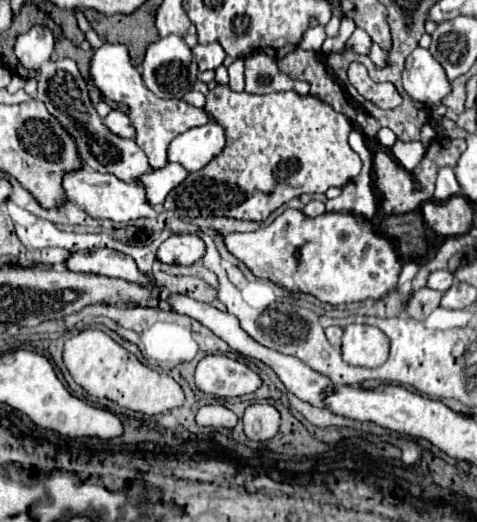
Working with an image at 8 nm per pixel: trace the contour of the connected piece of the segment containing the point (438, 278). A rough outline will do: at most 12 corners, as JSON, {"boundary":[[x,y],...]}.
{"boundary":[[437,270],[429,276],[429,288],[447,292],[455,284],[449,270]]}

